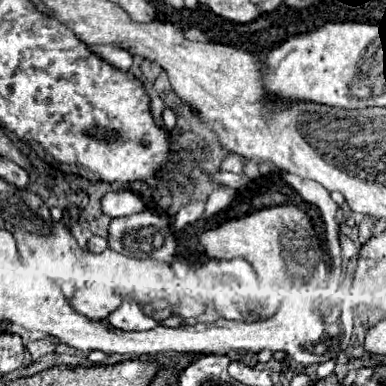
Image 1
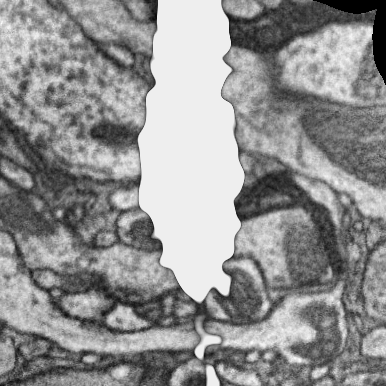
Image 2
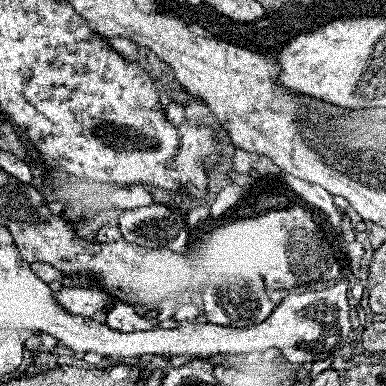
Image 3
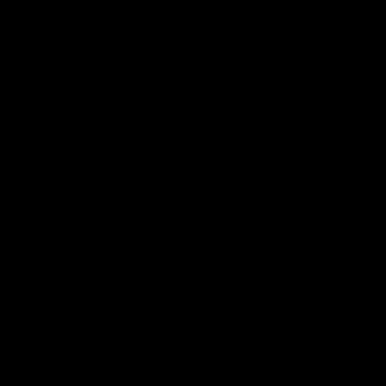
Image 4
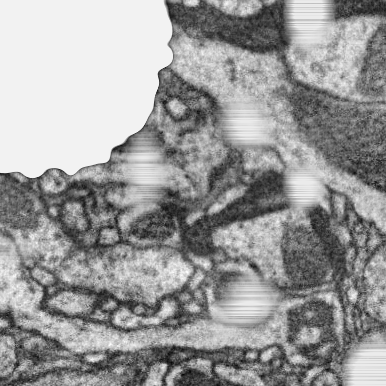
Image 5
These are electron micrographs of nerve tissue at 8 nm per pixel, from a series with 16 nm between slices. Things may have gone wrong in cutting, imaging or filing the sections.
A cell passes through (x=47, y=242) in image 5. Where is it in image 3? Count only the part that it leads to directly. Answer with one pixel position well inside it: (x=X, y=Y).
(x=135, y=275)

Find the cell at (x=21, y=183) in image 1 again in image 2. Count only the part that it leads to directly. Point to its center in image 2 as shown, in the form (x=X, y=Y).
(x=21, y=177)

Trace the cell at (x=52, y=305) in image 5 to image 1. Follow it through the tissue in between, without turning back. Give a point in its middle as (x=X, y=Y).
(x=95, y=304)

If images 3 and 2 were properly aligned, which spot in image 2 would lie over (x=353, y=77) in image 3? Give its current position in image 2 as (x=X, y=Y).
(x=353, y=76)

